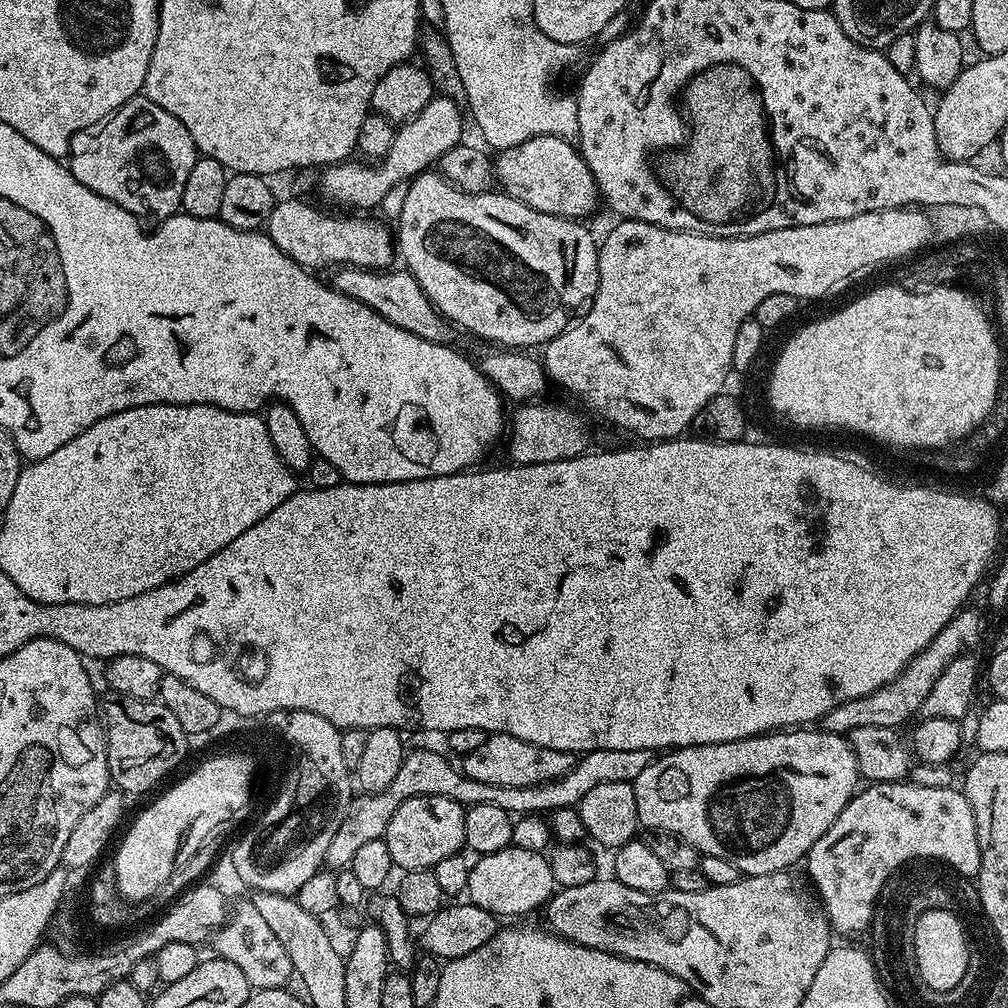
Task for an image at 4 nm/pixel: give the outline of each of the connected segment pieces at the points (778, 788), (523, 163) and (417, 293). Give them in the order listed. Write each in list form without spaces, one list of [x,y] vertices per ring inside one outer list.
[[[777,730],[763,736],[751,736],[745,740],[735,740],[725,744],[703,744],[702,746],[690,746],[689,748],[677,748],[663,753],[661,758],[653,759],[642,774],[631,783],[634,790],[634,802],[638,802],[638,818],[645,829],[666,830],[694,846],[697,852],[709,856],[715,854],[718,858],[726,858],[726,862],[734,862],[738,870],[744,876],[757,876],[758,874],[770,874],[771,872],[783,872],[791,869],[791,864],[796,864],[807,857],[809,850],[834,826],[838,814],[852,801],[852,797],[858,791],[858,785],[862,777],[858,770],[858,762],[854,758],[854,750],[850,746],[847,735],[838,732],[808,732],[812,730]]]
[[[535,136],[513,148],[505,148],[495,157],[496,179],[504,195],[513,196],[539,212],[580,220],[598,204],[598,189],[590,166],[586,166],[580,149],[563,136]]]
[[[340,266],[335,269],[336,277],[330,280],[331,287],[336,288],[342,294],[370,306],[386,322],[414,334],[418,338],[426,338],[431,344],[448,344],[449,321],[432,304],[432,300],[422,290],[422,286],[413,278],[407,270],[392,272],[393,270],[373,270],[370,268],[349,268]]]

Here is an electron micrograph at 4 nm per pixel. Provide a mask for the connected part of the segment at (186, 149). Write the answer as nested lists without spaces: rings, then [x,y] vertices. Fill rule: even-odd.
[[[141,94],[125,102],[95,130],[76,132],[66,167],[86,190],[102,194],[141,222],[159,222],[181,211],[182,190],[197,158],[190,130]]]

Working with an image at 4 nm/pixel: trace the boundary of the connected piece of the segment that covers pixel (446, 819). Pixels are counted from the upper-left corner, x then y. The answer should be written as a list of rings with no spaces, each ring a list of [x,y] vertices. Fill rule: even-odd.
[[[415,796],[390,818],[390,826],[384,831],[384,841],[390,850],[393,865],[400,870],[414,868],[435,868],[442,858],[450,858],[464,848],[464,813],[465,805],[441,796]]]

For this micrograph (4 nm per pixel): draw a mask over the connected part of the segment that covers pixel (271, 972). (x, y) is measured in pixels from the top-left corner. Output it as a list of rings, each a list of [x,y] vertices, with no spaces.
[[[244,900],[232,912],[232,919],[227,921],[212,938],[215,952],[221,959],[234,962],[246,974],[249,987],[253,989],[276,989],[285,987],[293,977],[292,963],[288,953],[282,947],[264,921],[262,914],[250,900]]]

